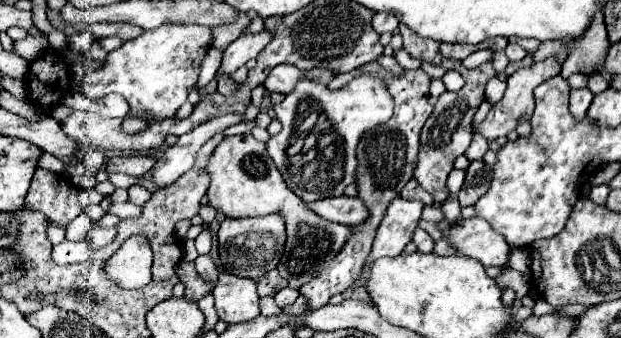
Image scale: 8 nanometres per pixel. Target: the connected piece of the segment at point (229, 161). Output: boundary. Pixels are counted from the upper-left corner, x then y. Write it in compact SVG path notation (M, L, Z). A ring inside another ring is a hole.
M251 133L225 137L219 147L209 157L207 173L211 177L209 185L209 205L227 217L263 217L269 213L283 213L287 221L287 249L277 265L281 277L289 281L289 287L299 289L315 273L319 273L321 265L331 261L335 253L343 247L343 241L349 237L349 227L321 221L315 213L309 213L305 201L295 197L291 189L285 185L281 173L277 171L273 159L267 155L265 143L259 143Z

